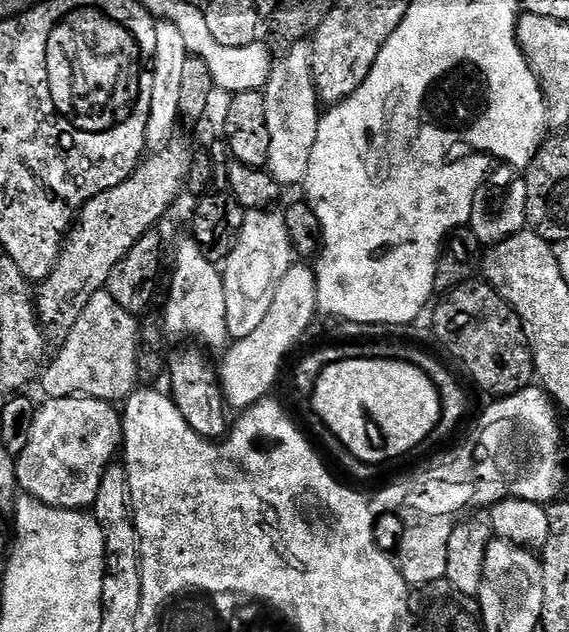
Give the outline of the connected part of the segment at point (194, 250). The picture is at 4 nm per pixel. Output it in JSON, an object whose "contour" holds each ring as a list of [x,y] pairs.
{"contour":[[[186,237],[187,239],[183,239],[179,244],[175,247],[175,256],[170,256],[169,259],[169,267],[171,263],[171,284],[167,287],[167,304],[163,307],[163,327],[162,330],[166,332],[168,331],[171,335],[180,335],[183,339],[191,339],[187,341],[194,341],[196,344],[202,345],[208,352],[218,351],[222,352],[224,348],[228,346],[229,336],[227,334],[227,326],[225,325],[225,285],[223,284],[223,277],[220,271],[220,268],[216,266],[214,263],[210,263],[208,259],[205,257],[205,253],[201,253],[201,249],[199,246],[195,244],[194,238]]]}

